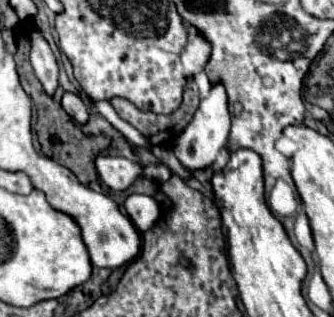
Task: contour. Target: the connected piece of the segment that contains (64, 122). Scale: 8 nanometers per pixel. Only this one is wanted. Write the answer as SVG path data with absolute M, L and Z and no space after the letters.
M22 20L18 22L18 28L16 28L16 44L18 44L18 50L16 50L16 66L18 66L18 74L20 74L20 82L22 82L22 88L28 92L28 96L34 100L34 106L36 106L36 112L38 112L38 122L36 122L36 136L38 136L38 142L42 146L42 154L52 158L54 162L66 166L68 170L72 170L78 180L82 184L90 184L96 180L96 168L94 168L94 158L100 154L102 148L108 146L108 140L104 136L98 136L98 138L86 138L80 130L80 126L76 126L74 122L70 124L70 116L64 112L64 108L54 100L50 98L40 80L34 76L34 70L30 66L30 60L28 60L28 52L30 52L30 32L38 30L38 26L34 24L34 20Z

